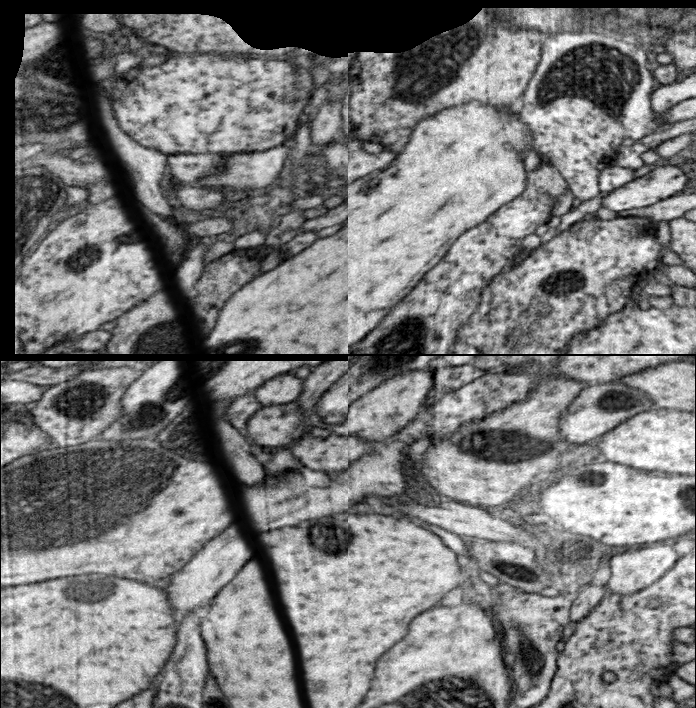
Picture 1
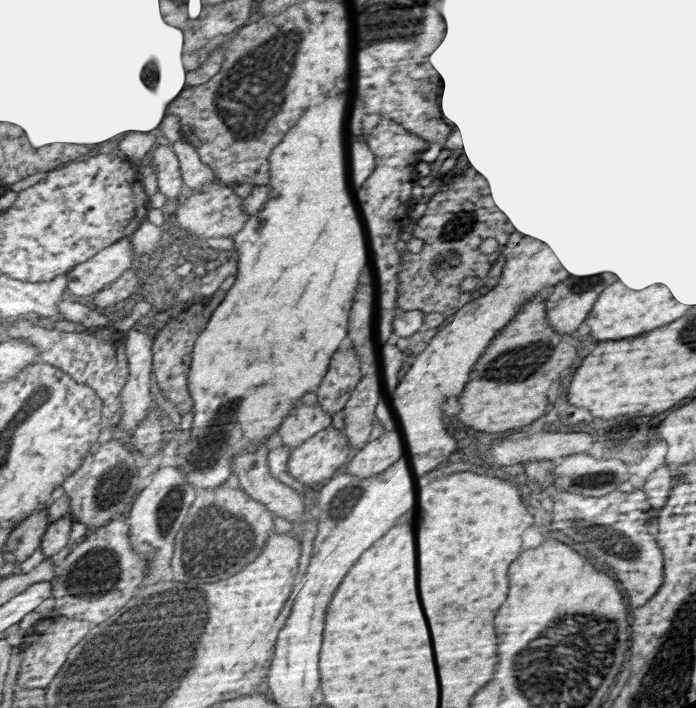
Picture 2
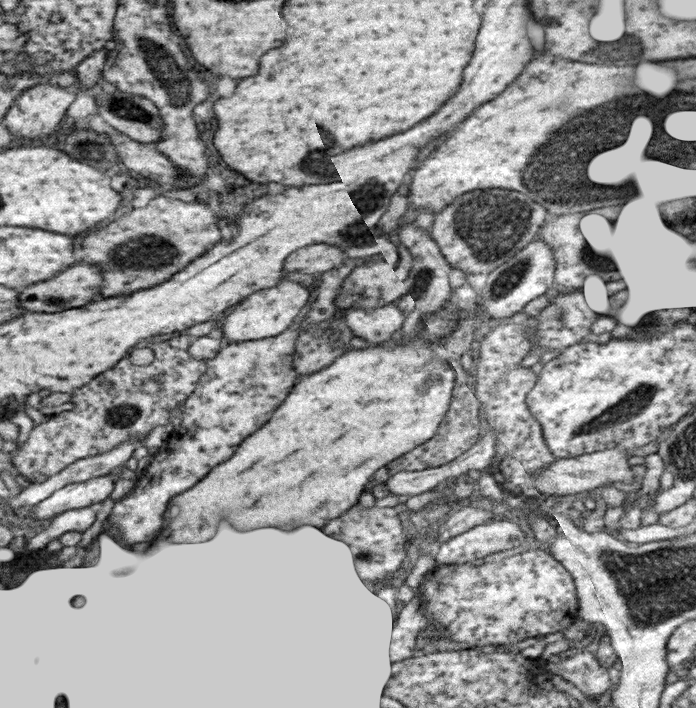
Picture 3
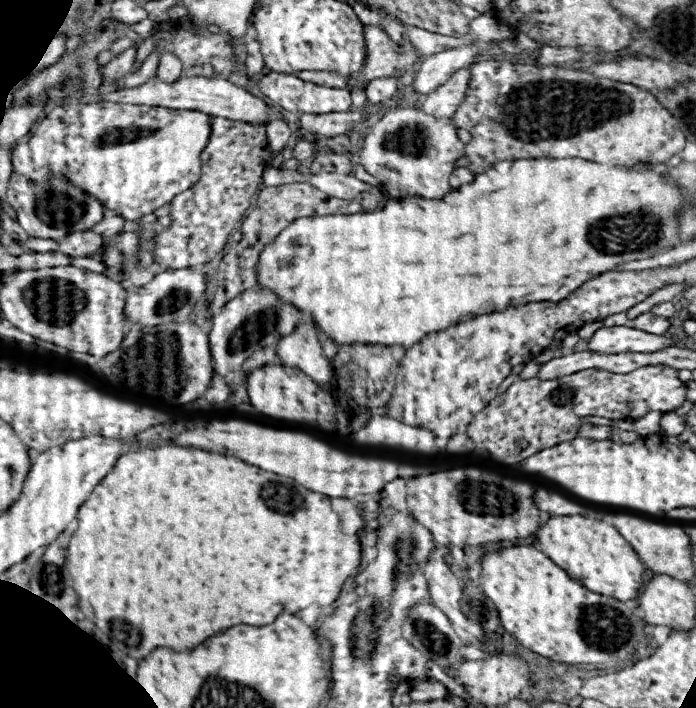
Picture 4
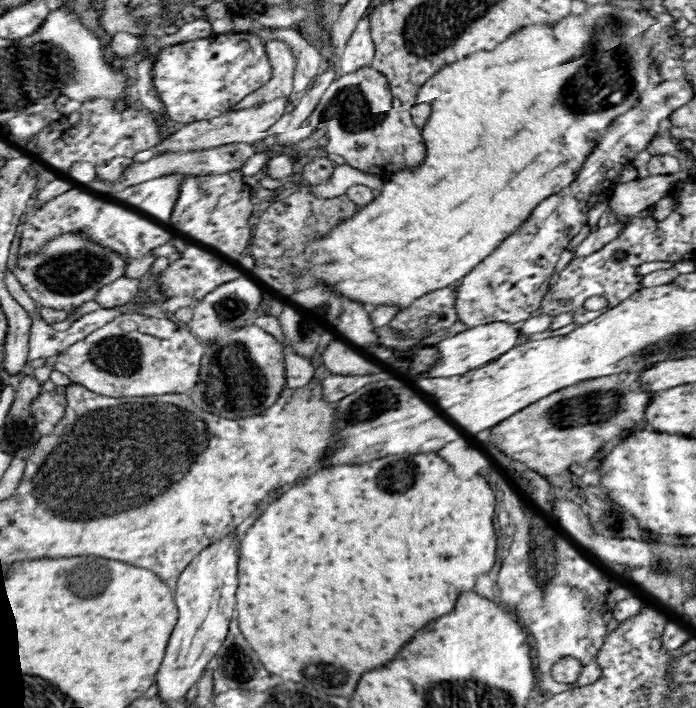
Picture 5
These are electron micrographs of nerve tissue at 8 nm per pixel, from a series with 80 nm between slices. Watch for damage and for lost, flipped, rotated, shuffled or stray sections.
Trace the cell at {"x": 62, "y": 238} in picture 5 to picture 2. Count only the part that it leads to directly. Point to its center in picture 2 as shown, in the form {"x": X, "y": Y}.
{"x": 24, "y": 539}

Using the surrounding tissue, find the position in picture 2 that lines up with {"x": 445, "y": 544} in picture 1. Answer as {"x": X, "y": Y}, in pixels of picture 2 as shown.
{"x": 504, "y": 481}

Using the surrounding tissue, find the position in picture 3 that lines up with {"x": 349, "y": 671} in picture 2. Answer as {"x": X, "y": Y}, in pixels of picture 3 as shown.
{"x": 446, "y": 34}

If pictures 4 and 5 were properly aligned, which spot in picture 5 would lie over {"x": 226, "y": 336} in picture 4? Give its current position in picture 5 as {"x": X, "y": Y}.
{"x": 293, "y": 331}

